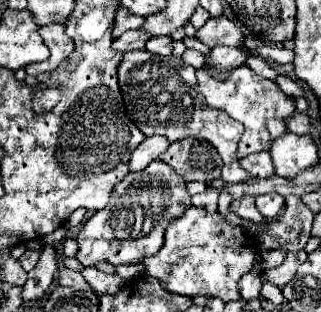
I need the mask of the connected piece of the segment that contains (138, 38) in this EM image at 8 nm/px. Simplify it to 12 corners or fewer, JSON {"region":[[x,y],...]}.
{"region":[[144,29],[128,31],[114,41],[114,49],[126,53],[144,49],[152,35]]}

